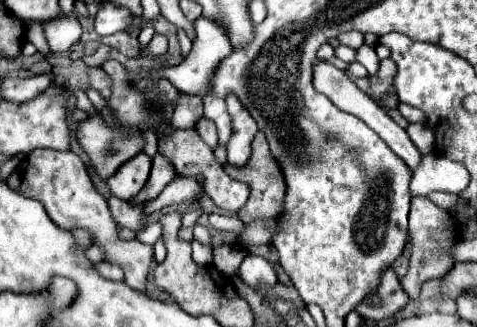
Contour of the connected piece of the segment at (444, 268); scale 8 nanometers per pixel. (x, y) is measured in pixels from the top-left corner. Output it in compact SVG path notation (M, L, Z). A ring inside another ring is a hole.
M413 197L409 211L409 237L411 237L411 261L409 271L403 277L403 287L409 289L411 297L417 297L419 283L428 279L441 279L454 265L453 257L449 255L449 247L457 243L461 237L457 229L453 229L453 219L445 209L439 209L427 197ZM415 277L421 277L415 281ZM411 279L411 281L409 281Z

